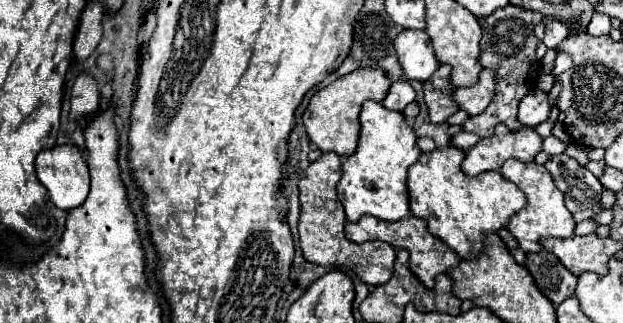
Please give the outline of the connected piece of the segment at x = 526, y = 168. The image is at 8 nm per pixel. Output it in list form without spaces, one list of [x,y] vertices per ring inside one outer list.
[[[506,160],[500,172],[504,174],[504,178],[512,180],[526,194],[526,198],[528,198],[528,206],[522,208],[518,214],[514,214],[510,218],[510,224],[508,224],[510,234],[518,240],[520,248],[526,254],[528,252],[540,252],[542,250],[540,240],[546,238],[546,236],[566,238],[566,236],[574,234],[574,228],[576,228],[574,216],[566,208],[564,194],[556,188],[556,184],[554,184],[554,180],[552,180],[552,176],[550,176],[550,172],[546,170],[544,164],[522,162],[522,160]]]

